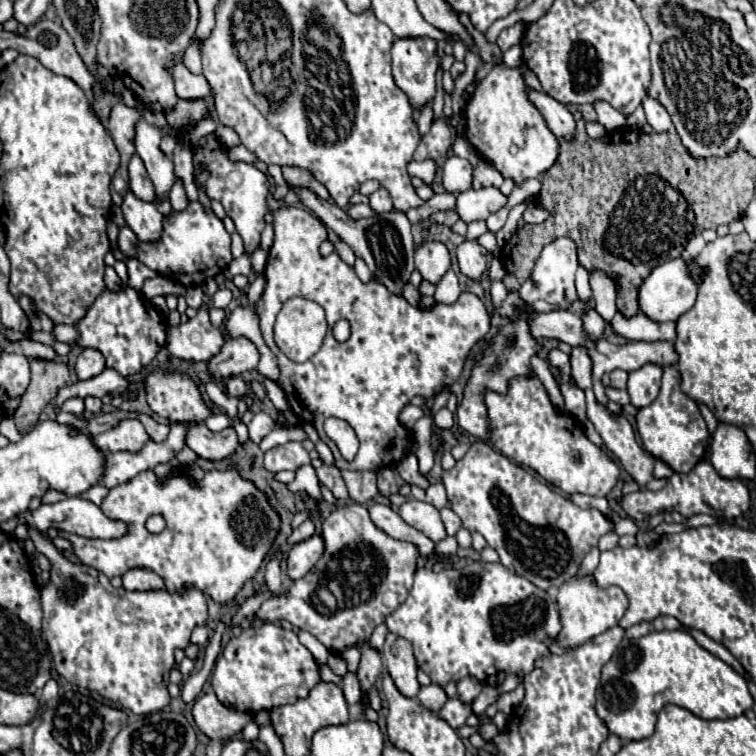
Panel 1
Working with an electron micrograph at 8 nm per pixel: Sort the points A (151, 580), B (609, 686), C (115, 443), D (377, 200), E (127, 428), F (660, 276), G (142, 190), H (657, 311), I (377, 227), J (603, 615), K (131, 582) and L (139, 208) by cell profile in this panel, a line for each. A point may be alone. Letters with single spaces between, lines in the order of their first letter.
A K
B
C E
D
F H
G
I
J
L

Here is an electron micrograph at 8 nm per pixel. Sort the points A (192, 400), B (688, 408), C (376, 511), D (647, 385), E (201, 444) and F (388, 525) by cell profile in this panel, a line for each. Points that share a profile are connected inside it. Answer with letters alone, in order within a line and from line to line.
A
B
C F
D
E

